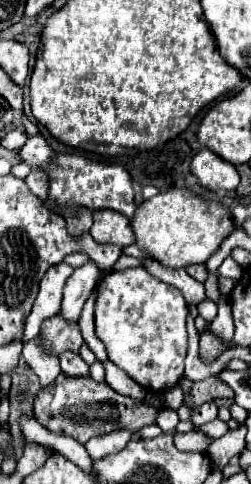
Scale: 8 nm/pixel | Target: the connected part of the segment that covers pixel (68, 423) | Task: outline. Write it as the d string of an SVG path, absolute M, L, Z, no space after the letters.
M60 374L56 382L48 388L42 388L34 400L34 416L48 430L64 436L76 438L84 444L88 438L112 432L116 428L130 428L134 434L138 428L156 422L158 410L146 406L144 402L136 402L128 396L114 392L106 382L98 384L90 376L86 378L66 378Z

